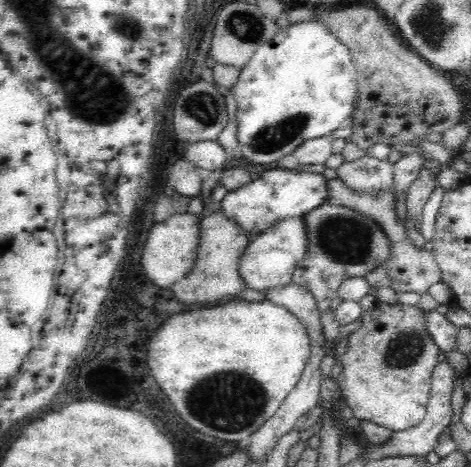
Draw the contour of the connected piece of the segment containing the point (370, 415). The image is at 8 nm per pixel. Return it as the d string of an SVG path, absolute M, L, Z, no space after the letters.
M398 302L390 305L379 303L372 310L363 310L359 322L362 325L347 336L346 352L340 357L342 372L337 384L346 399L346 405L352 409L359 421L370 421L392 432L399 432L417 426L424 421L430 395L432 372L439 363L439 346L426 329L424 309L418 306L404 305Z

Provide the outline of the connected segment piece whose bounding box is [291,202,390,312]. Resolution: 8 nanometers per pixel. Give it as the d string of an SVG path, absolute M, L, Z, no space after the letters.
M324 202L303 216L308 235L308 250L297 264L291 282L306 285L320 312L329 308L337 296L343 280L355 276L365 277L378 266L387 263L390 245L382 229L364 214L345 206Z

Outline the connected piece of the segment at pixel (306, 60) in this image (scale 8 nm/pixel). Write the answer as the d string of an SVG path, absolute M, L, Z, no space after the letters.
M316 20L300 21L293 24L289 24L287 28L279 30L272 40L265 42L257 48L252 55L252 58L241 69L236 84L232 88L234 97L236 100L236 122L237 122L237 139L239 142L239 148L242 155L249 162L253 164L270 164L275 160L280 160L283 156L292 154L298 146L300 146L304 140L310 140L314 138L320 138L320 136L330 135L333 130L336 130L342 124L349 122L351 113L353 112L356 104L356 97L358 92L357 87L357 71L354 61L351 57L350 49L332 35L332 31L326 27L326 23Z

